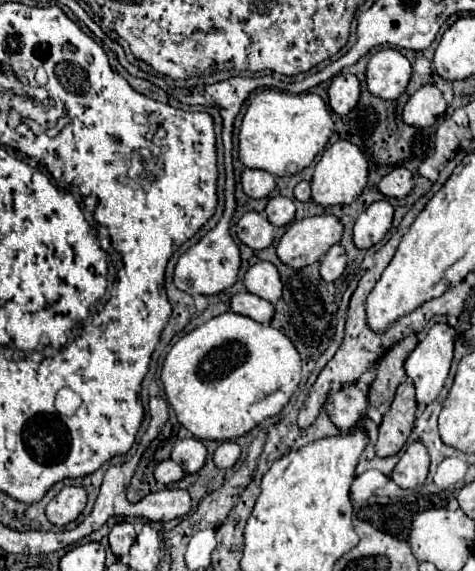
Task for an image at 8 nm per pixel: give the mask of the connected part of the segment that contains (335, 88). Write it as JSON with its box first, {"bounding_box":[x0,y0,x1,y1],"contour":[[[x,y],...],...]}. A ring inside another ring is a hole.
{"bounding_box":[328,74,360,116],"contour":[[[336,74],[328,88],[328,104],[338,116],[348,114],[360,98],[360,82],[354,74]]]}

